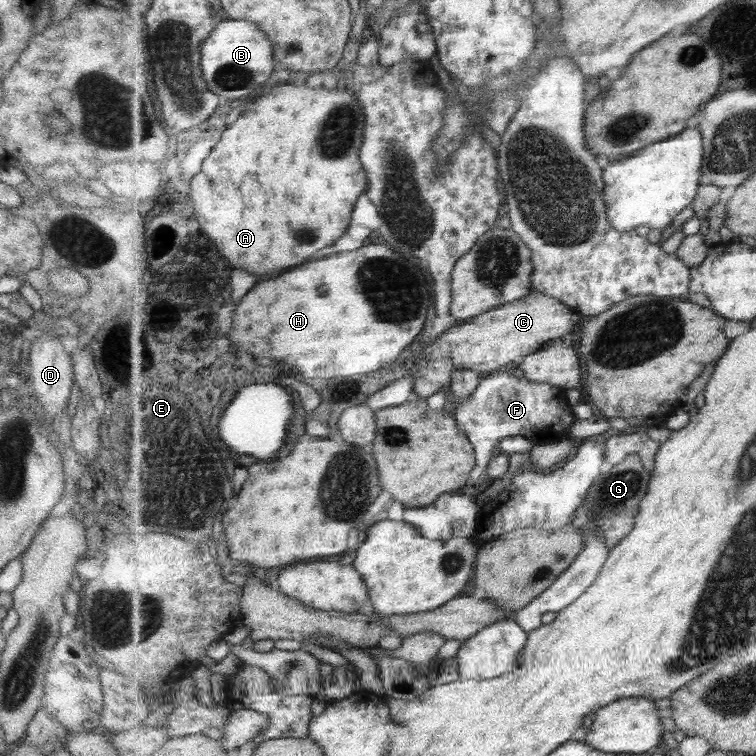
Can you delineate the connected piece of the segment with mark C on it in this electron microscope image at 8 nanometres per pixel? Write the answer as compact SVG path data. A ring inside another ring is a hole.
M533 290L529 296L502 307L476 316L474 319L459 322L430 343L431 354L427 365L414 370L414 393L425 399L441 390L441 386L451 386L454 370L459 367L475 369L482 378L503 370L507 364L521 364L525 356L541 350L545 342L561 336L570 336L584 316L575 312L564 302Z

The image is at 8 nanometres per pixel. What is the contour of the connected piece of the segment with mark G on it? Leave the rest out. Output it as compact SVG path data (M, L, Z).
M631 454L619 465L607 467L601 477L593 483L587 499L583 502L583 506L591 518L591 522L580 526L581 532L586 538L586 544L590 532L599 527L602 530L602 535L606 538L606 547L611 550L617 546L635 528L635 520L637 520L637 514L640 513L639 506L649 493L651 479L652 473L645 469L637 454Z

